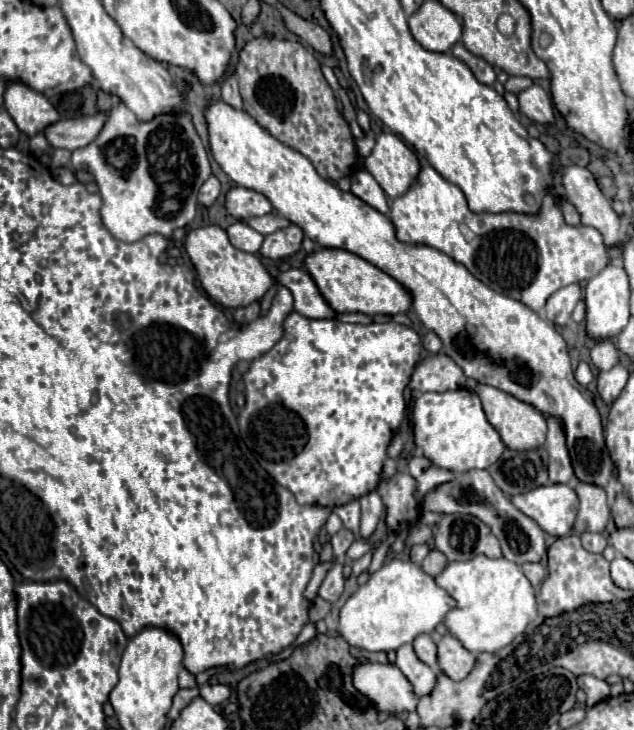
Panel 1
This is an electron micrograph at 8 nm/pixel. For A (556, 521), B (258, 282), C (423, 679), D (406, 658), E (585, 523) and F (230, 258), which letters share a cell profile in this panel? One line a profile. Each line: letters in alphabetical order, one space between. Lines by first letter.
A
B F
C D
E

